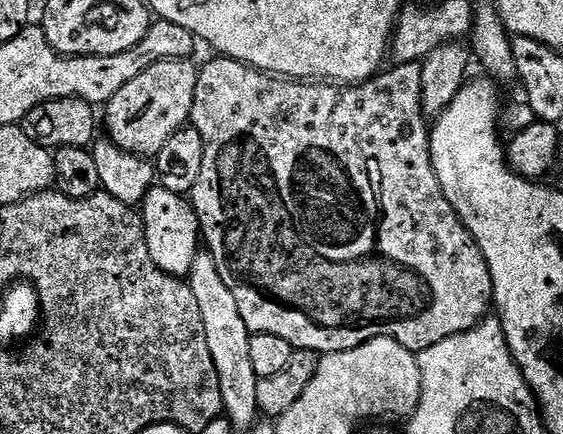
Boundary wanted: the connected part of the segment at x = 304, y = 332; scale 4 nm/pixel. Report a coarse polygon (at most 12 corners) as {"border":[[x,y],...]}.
{"border":[[199,67],[190,201],[249,332],[489,317],[422,68]]}

